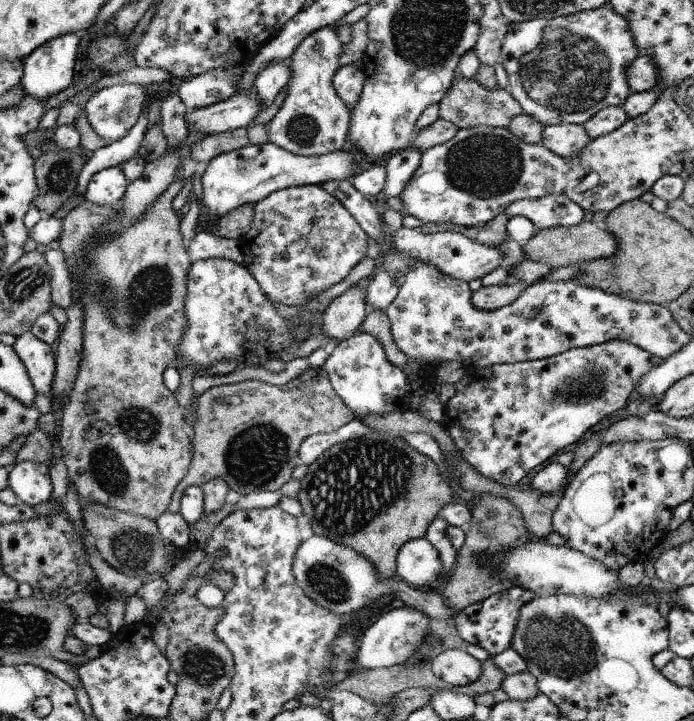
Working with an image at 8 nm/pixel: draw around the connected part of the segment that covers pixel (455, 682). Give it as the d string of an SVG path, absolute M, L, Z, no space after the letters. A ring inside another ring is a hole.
M447 645L433 656L431 670L444 683L459 689L480 678L482 663L466 651Z

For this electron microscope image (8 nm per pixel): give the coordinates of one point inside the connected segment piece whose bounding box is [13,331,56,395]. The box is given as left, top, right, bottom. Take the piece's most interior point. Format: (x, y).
(39, 357)

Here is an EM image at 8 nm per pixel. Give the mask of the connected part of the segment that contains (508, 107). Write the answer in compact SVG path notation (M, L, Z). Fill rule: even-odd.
M459 74L454 78L452 86L448 88L448 92L438 104L439 117L452 122L459 129L481 126L507 128L512 118L523 113L520 103L512 96L508 88L498 87L488 90L476 79L464 78Z

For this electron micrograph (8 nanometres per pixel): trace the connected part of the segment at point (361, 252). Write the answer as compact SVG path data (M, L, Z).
M302 185L278 189L254 206L250 230L245 233L243 265L256 279L264 294L273 303L300 306L315 298L330 286L342 282L350 270L366 258L368 234L356 219L321 185Z

